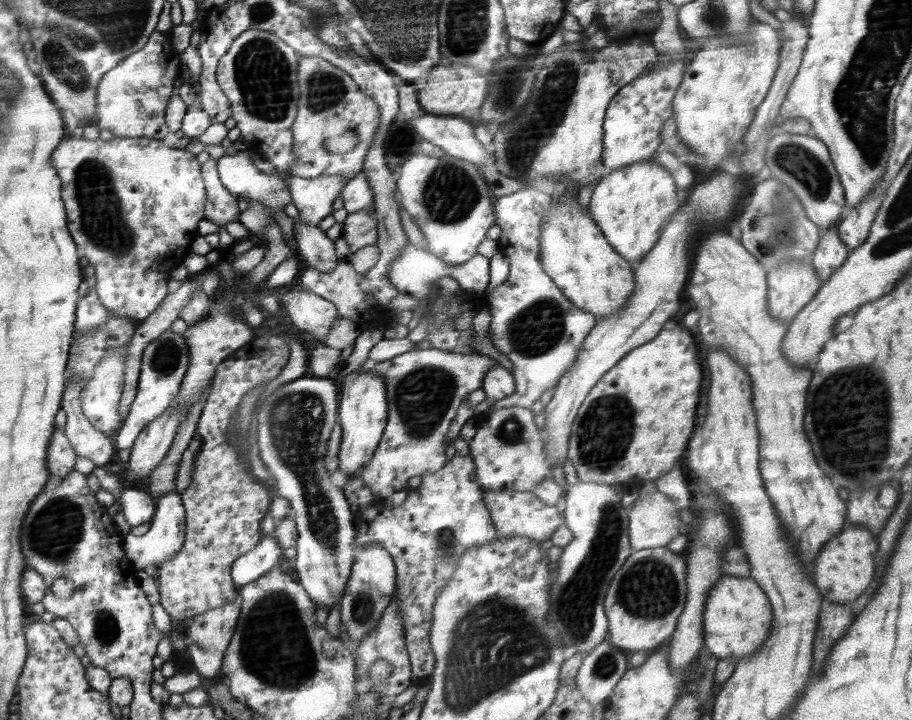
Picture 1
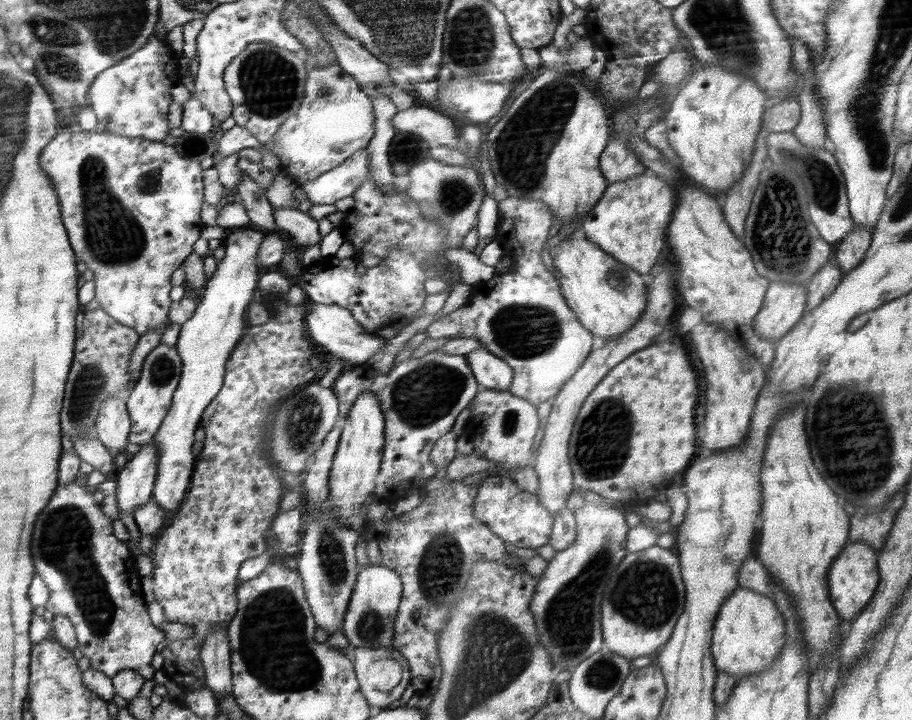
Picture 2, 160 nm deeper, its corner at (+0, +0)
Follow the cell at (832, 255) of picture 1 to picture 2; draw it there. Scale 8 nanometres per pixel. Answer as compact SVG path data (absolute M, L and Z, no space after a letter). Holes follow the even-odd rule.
M830 260L822 266L812 278L807 287L807 303L804 315L812 312L817 306L820 306L839 285L843 278L843 272L837 265L837 261Z

